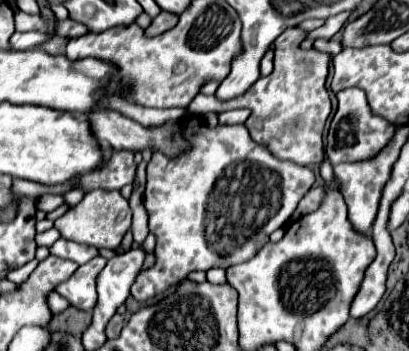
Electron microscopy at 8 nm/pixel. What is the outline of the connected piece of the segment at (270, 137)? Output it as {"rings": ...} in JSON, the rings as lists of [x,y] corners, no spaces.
{"rings":[[[300,28],[284,30],[273,43],[272,74],[260,76],[244,94],[232,100],[198,94],[198,98],[194,98],[194,102],[188,106],[188,112],[208,114],[242,106],[250,108],[252,114],[246,120],[246,128],[256,142],[264,142],[266,146],[270,146],[272,154],[278,154],[278,158],[294,160],[300,166],[320,164],[324,160],[324,126],[330,116],[330,98],[326,90],[330,56],[314,48],[302,50],[300,42],[304,40],[304,34],[306,32]]]}

